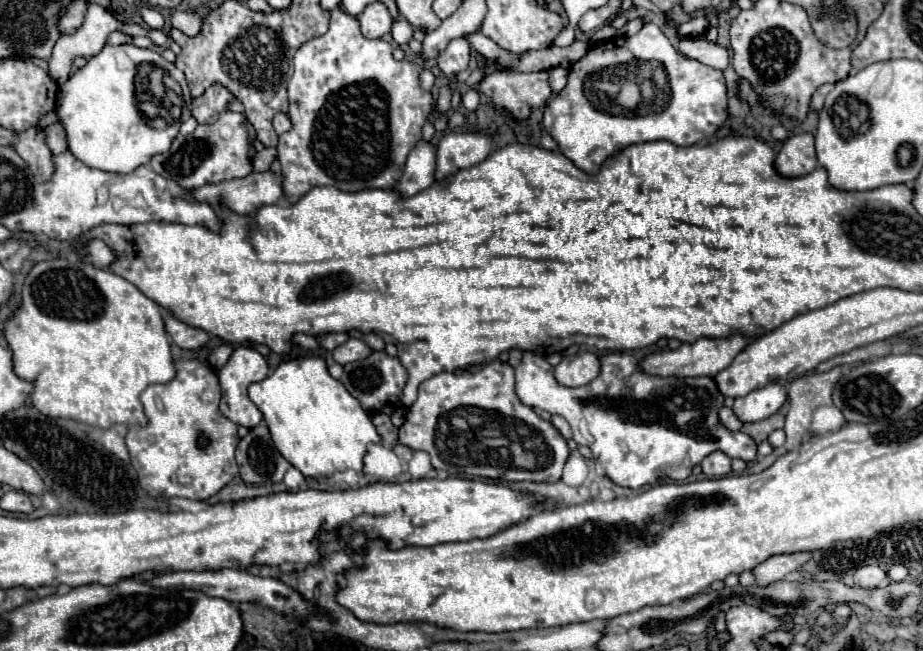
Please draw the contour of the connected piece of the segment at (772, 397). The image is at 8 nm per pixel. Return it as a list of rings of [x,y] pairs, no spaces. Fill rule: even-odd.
[[[770,384],[742,398],[736,398],[732,410],[738,414],[742,422],[758,422],[776,414],[784,402],[786,402],[786,390],[780,384]]]

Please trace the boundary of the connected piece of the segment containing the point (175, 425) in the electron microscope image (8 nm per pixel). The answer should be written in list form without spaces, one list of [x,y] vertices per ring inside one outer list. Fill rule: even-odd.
[[[176,360],[176,378],[168,384],[150,384],[142,392],[148,426],[130,426],[126,446],[138,472],[142,490],[154,498],[208,500],[236,474],[234,460],[240,436],[236,424],[220,414],[220,386],[216,372],[200,360]],[[200,438],[208,438],[202,446]]]

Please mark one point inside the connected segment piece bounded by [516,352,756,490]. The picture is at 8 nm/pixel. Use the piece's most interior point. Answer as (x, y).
(639, 427)

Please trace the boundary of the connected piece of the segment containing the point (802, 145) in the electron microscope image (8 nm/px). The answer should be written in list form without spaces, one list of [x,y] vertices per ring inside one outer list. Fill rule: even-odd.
[[[808,132],[796,134],[788,138],[780,152],[776,154],[774,168],[778,174],[786,178],[798,178],[802,174],[810,174],[816,168],[816,150],[814,150],[814,136]]]

